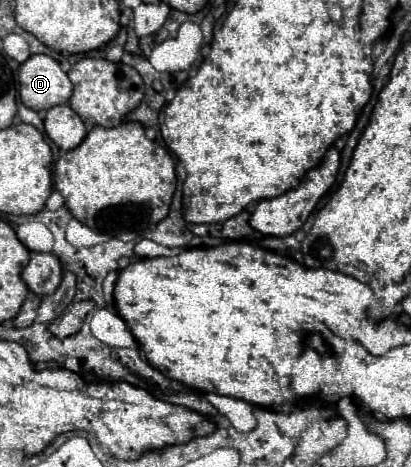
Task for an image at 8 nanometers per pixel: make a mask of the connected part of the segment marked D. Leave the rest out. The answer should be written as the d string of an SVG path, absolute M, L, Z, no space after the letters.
M33 54L21 64L18 77L20 101L35 112L67 104L71 98L73 84L51 56Z

